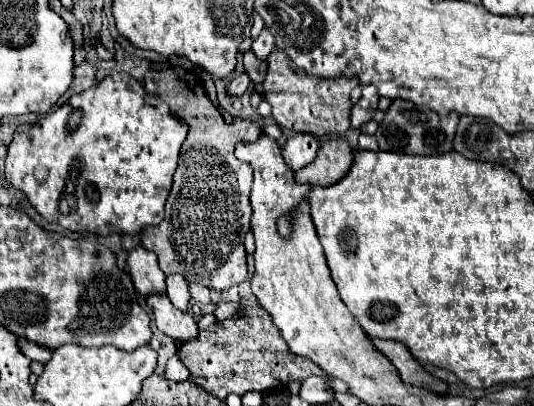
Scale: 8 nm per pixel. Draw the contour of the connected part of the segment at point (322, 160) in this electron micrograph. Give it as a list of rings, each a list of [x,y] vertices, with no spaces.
[[[328,138],[320,144],[314,162],[294,172],[298,184],[332,186],[348,170],[354,160],[354,152],[344,138]]]

